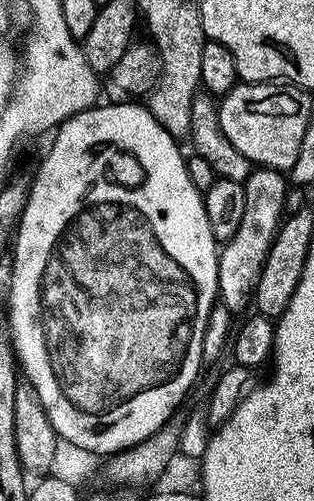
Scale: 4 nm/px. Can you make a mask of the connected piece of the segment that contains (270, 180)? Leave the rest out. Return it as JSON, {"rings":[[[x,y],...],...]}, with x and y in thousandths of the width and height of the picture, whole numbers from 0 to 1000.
{"rings":[[[806,333],[787,359],[774,361],[783,387],[783,421],[771,425],[771,445],[758,451],[758,467],[745,475],[710,481],[694,503],[694,591],[742,627],[764,627],[777,613],[793,613],[806,597],[815,565],[828,553],[834,531],[847,523],[847,507],[879,461],[892,455],[904,423],[904,397],[917,391],[920,361],[889,335]]]}

